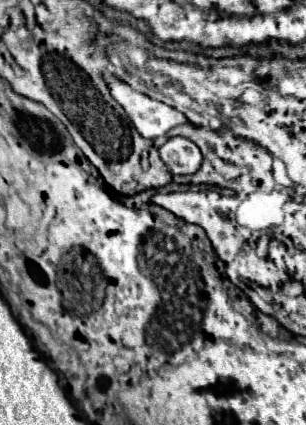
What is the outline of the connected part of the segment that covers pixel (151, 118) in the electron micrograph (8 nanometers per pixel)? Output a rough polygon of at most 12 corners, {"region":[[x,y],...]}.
{"region":[[114,73],[108,91],[144,139],[188,123],[178,109],[134,91]]}

